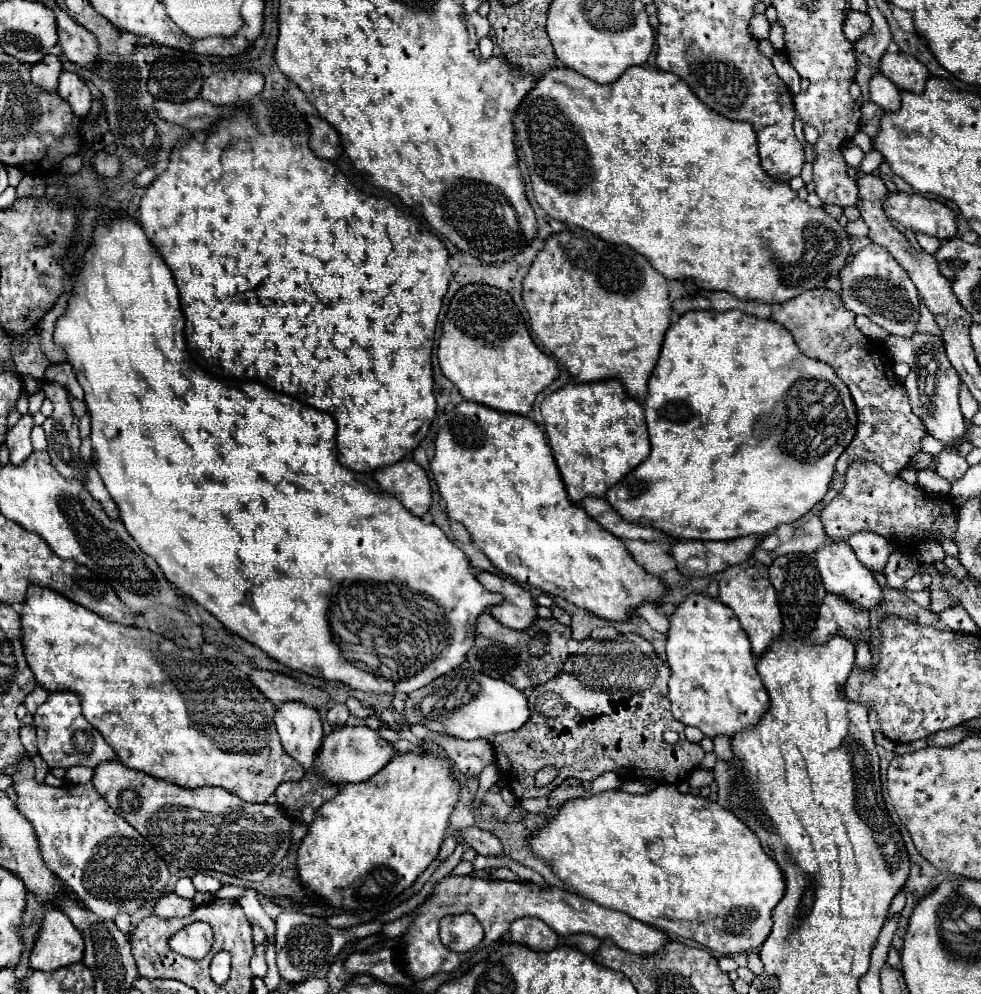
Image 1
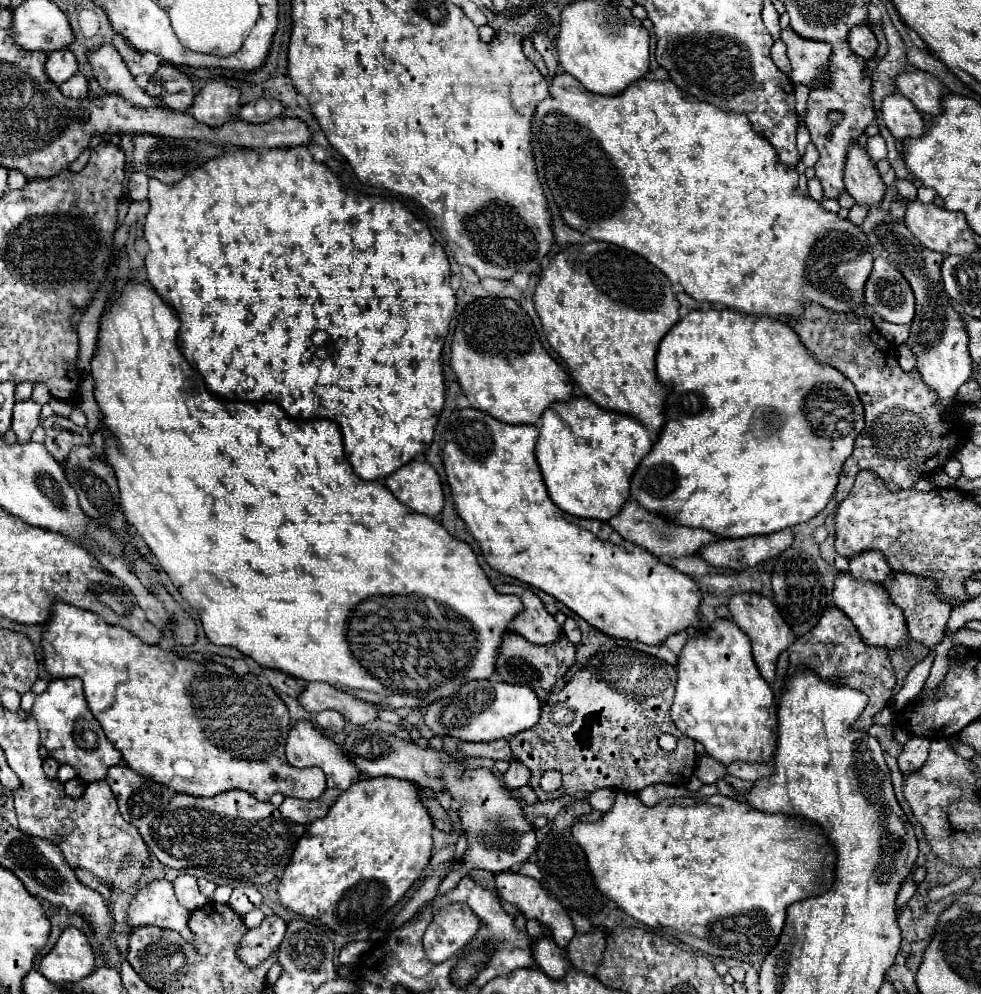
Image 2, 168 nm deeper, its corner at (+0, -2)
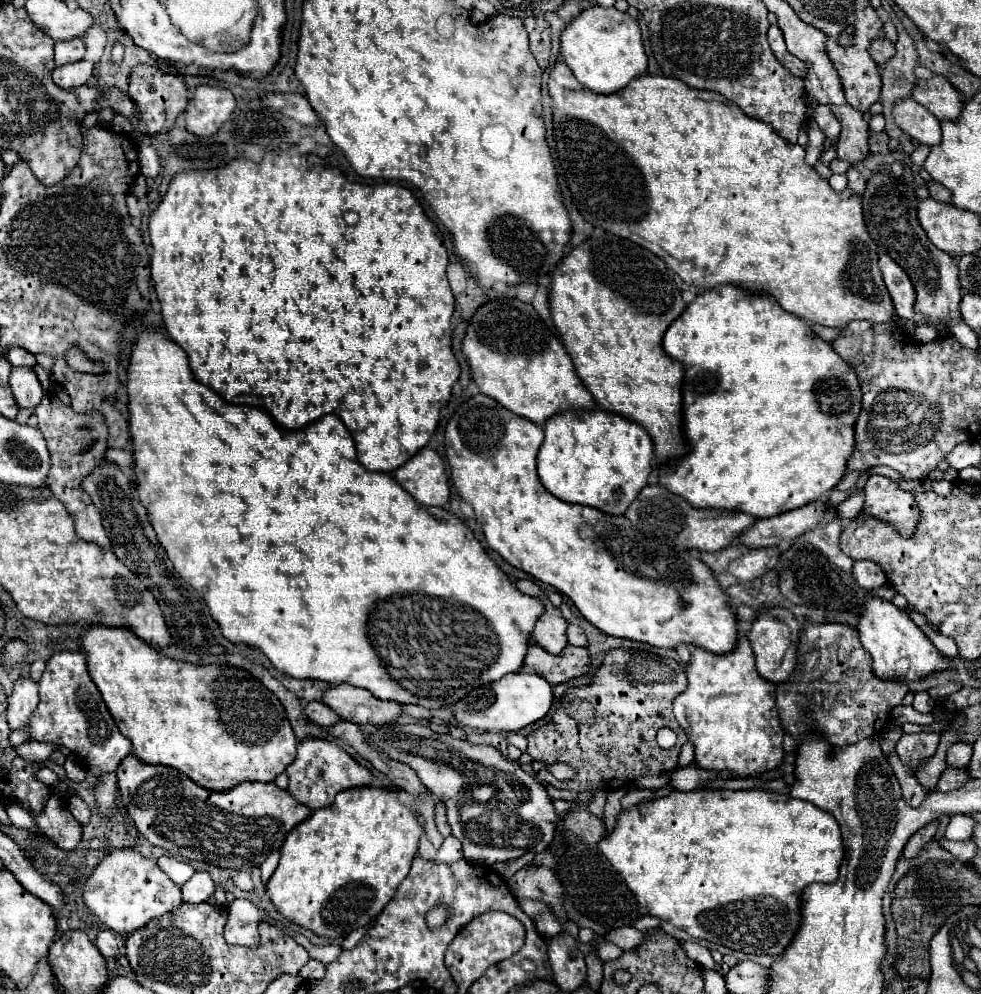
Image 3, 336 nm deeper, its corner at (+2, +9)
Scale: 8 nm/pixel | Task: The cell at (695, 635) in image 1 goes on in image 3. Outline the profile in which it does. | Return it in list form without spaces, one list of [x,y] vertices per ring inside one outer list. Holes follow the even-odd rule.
[[[738,640],[738,646],[734,652],[716,656],[704,648],[694,648],[686,676],[688,676],[688,688],[674,700],[674,716],[682,730],[688,736],[688,742],[694,746],[694,764],[702,770],[712,772],[728,772],[736,778],[750,778],[750,776],[762,776],[764,772],[770,772],[780,766],[784,760],[782,750],[782,724],[778,720],[778,708],[776,708],[776,686],[772,682],[766,682],[758,676],[754,666],[754,650],[748,644],[748,640]]]

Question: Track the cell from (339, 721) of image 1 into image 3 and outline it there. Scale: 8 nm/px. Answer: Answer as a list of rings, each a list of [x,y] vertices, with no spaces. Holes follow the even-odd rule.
[[[308,702],[306,704],[306,708],[304,708],[304,712],[306,712],[306,716],[314,722],[314,724],[318,724],[318,726],[332,726],[332,724],[336,724],[338,720],[340,720],[340,716],[330,708],[330,706],[326,706],[324,702]]]

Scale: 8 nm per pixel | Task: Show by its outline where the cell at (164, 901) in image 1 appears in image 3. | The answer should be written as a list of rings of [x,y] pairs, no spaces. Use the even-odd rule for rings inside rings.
[[[134,848],[112,850],[88,876],[82,898],[86,908],[120,936],[130,936],[150,920],[160,918],[182,904],[180,886],[160,870],[156,860],[142,856]]]

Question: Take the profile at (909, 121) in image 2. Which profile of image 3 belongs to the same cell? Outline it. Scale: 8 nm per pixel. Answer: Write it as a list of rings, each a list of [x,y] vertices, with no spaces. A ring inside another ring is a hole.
[[[912,98],[898,100],[898,104],[894,106],[894,122],[922,144],[936,146],[942,142],[940,120]]]

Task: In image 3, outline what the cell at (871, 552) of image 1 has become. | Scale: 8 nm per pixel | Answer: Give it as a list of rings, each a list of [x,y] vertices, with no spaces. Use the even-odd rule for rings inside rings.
[[[858,560],[852,568],[852,576],[854,582],[866,590],[876,590],[886,582],[886,574],[882,572],[882,568],[870,560]]]

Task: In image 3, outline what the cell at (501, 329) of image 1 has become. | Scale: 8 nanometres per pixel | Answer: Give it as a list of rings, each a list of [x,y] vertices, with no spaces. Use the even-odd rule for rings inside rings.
[[[516,298],[492,300],[478,308],[466,332],[462,352],[482,394],[538,426],[562,410],[596,408],[560,338],[550,332],[530,304]]]

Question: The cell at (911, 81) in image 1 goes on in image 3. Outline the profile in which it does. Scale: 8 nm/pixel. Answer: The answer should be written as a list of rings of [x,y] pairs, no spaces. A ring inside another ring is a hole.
[[[934,76],[932,80],[922,80],[924,88],[914,88],[912,98],[922,104],[928,112],[932,112],[940,122],[942,120],[952,120],[956,122],[962,108],[964,100],[960,92],[942,76]]]

